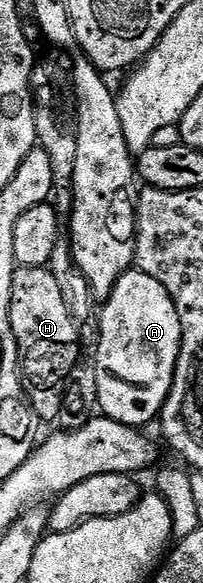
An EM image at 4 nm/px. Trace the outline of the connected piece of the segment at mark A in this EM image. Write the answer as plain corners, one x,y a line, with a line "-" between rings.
132,268
117,280
113,292
107,297
107,301
102,303
98,318
99,347
95,350
93,365
97,372
97,396
102,417
112,418
126,426
146,427
146,422
154,423
163,413
163,405
173,384
183,343
177,308
169,292
165,292
165,288
161,288
161,284
153,280
153,276
145,276
145,272

